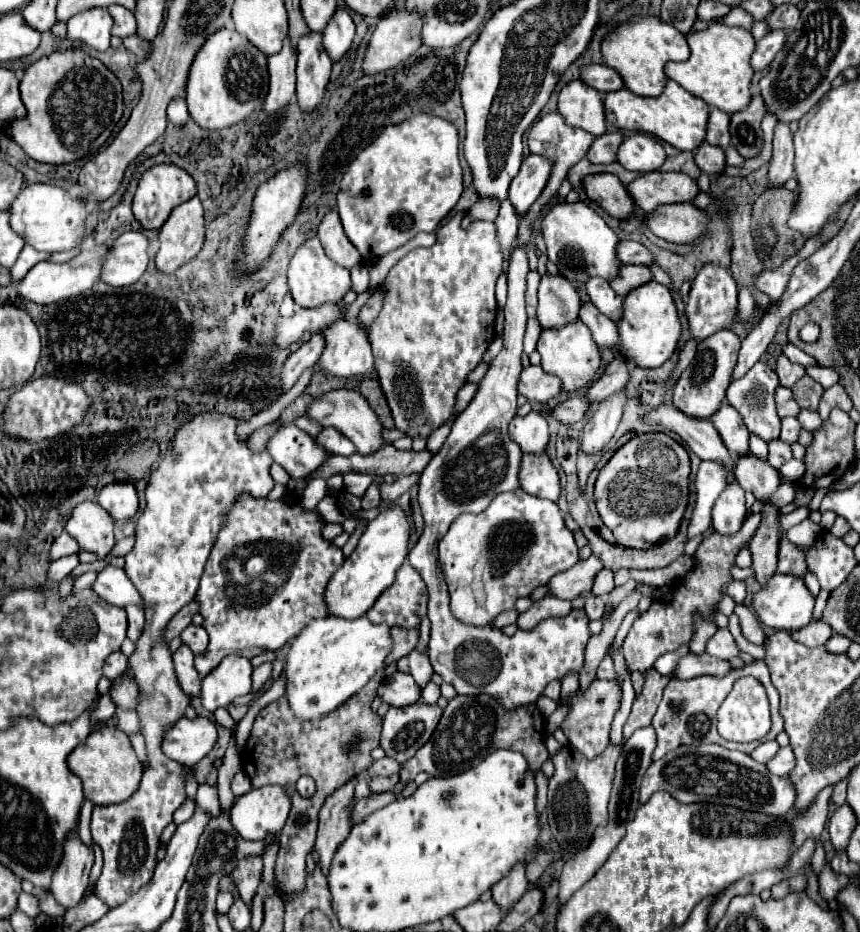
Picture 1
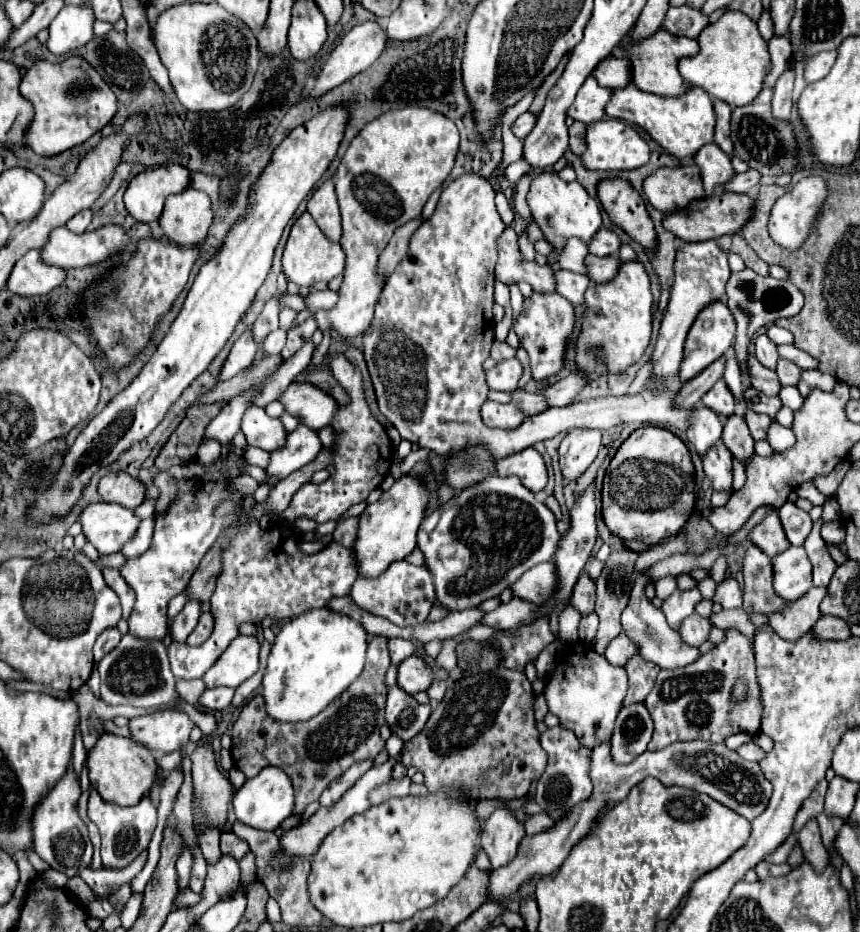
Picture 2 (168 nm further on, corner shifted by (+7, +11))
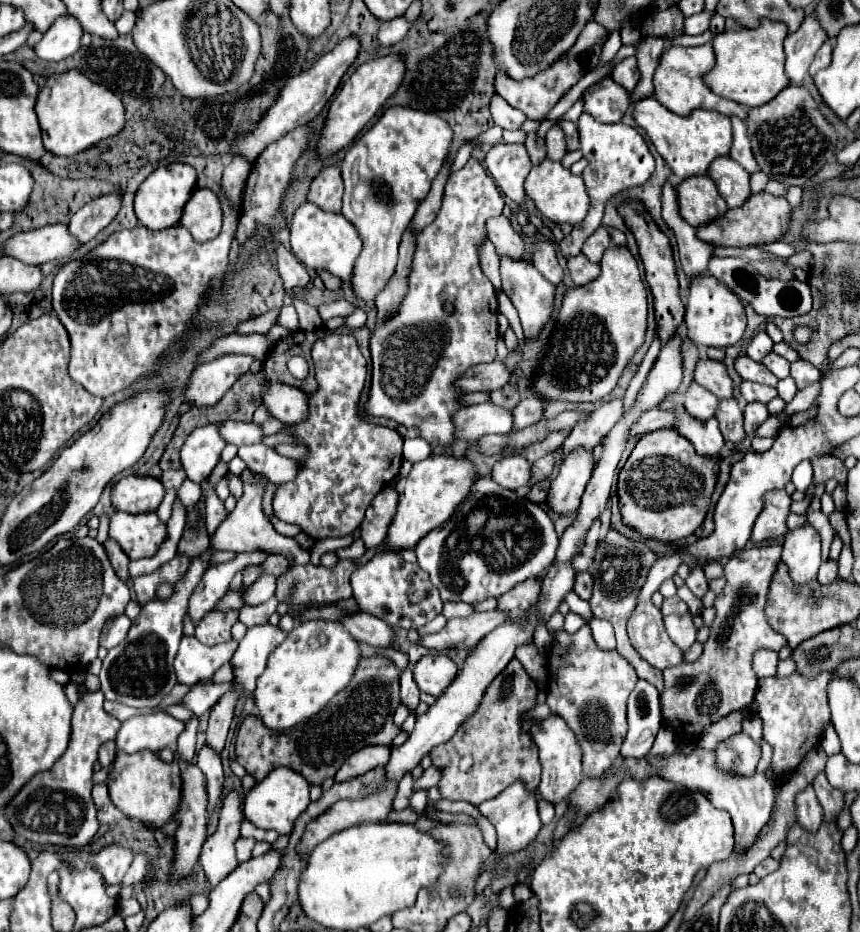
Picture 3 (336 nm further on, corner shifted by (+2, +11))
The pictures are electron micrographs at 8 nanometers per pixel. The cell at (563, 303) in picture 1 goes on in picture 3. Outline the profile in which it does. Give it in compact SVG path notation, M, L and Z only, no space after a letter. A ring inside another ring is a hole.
M505 216L491 218L491 222L487 222L487 236L493 242L499 256L513 258L513 260L525 260L527 244Z

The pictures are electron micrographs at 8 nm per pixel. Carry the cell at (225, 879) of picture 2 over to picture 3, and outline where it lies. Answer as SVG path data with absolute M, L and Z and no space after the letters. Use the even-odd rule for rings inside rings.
M231 792L221 802L217 832L207 836L199 854L207 886L215 888L227 874L239 864L235 858L235 840L239 838L239 826L243 822L243 800L239 792Z

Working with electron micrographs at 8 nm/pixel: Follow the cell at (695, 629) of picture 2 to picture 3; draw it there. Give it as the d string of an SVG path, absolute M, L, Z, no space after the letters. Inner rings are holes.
M687 612L683 616L665 616L665 628L671 640L681 648L689 650L691 644L697 640L697 628L693 624L693 614Z

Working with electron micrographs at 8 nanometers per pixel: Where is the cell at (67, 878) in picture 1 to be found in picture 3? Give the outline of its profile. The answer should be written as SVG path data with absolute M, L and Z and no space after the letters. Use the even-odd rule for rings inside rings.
M87 692L81 696L79 704L73 710L73 730L69 748L65 750L63 758L55 762L51 772L37 774L23 786L23 790L11 800L7 806L7 816L13 824L13 830L19 836L39 844L39 846L67 846L73 852L83 852L89 848L93 836L99 830L99 822L95 818L95 804L91 800L91 776L93 764L97 762L97 750L105 740L117 736L121 722L109 716L103 710L103 694L101 692ZM31 828L65 828L61 832L51 830L31 830Z

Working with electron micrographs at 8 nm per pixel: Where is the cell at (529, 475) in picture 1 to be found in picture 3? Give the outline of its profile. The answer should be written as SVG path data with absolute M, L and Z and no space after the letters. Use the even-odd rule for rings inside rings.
M511 454L511 456L501 458L493 466L491 476L499 486L517 490L517 488L529 484L529 480L531 480L531 464L527 462L527 458L523 458L523 454Z

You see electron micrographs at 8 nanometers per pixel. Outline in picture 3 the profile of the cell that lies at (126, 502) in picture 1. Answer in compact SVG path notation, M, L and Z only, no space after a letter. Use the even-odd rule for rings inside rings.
M125 476L111 488L115 510L123 512L155 512L163 500L163 484L153 476Z

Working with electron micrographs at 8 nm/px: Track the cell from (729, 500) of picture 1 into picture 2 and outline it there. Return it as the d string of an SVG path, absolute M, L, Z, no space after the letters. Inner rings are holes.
M718 440L702 458L704 474L712 480L714 490L730 490L732 488L732 454L726 450L724 442Z

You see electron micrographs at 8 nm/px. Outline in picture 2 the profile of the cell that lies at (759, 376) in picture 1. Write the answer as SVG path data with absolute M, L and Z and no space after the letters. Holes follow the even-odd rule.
M744 268L740 272L730 274L730 278L726 282L726 304L732 310L734 320L738 324L734 350L736 350L738 362L740 362L740 370L742 370L742 386L748 388L750 378L746 372L746 360L748 360L748 344L750 344L750 338L754 336L754 330L772 324L780 316L796 316L804 306L804 296L788 280L776 280L772 276L760 276L752 268Z

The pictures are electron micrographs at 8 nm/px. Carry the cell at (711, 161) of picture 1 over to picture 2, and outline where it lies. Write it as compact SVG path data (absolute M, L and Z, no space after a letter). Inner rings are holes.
M716 144L702 146L698 150L694 162L702 172L706 196L714 196L714 192L720 192L720 186L724 186L726 182L730 182L736 176L734 168L730 164L730 158L722 150L718 150Z

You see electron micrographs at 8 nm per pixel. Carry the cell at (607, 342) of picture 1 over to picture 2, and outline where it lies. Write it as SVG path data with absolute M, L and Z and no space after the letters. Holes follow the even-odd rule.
M556 270L554 272L556 278L556 292L562 294L566 300L570 300L572 304L584 304L584 292L590 284L590 280L582 274L574 274L568 270Z

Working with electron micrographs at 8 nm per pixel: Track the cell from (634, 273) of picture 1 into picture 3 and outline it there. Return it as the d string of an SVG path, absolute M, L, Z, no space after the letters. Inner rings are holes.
M579 254L579 256L571 258L569 272L571 272L571 278L573 278L575 286L583 286L583 284L593 282L601 274L601 266L593 264L591 260L587 260L585 254Z

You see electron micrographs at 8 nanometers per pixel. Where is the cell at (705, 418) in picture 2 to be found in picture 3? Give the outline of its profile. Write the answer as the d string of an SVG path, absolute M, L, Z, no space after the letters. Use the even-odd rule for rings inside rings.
M693 382L685 394L683 406L685 406L687 414L693 416L695 420L707 422L709 418L715 418L719 400L713 394L707 394L707 390L703 390L699 384Z

